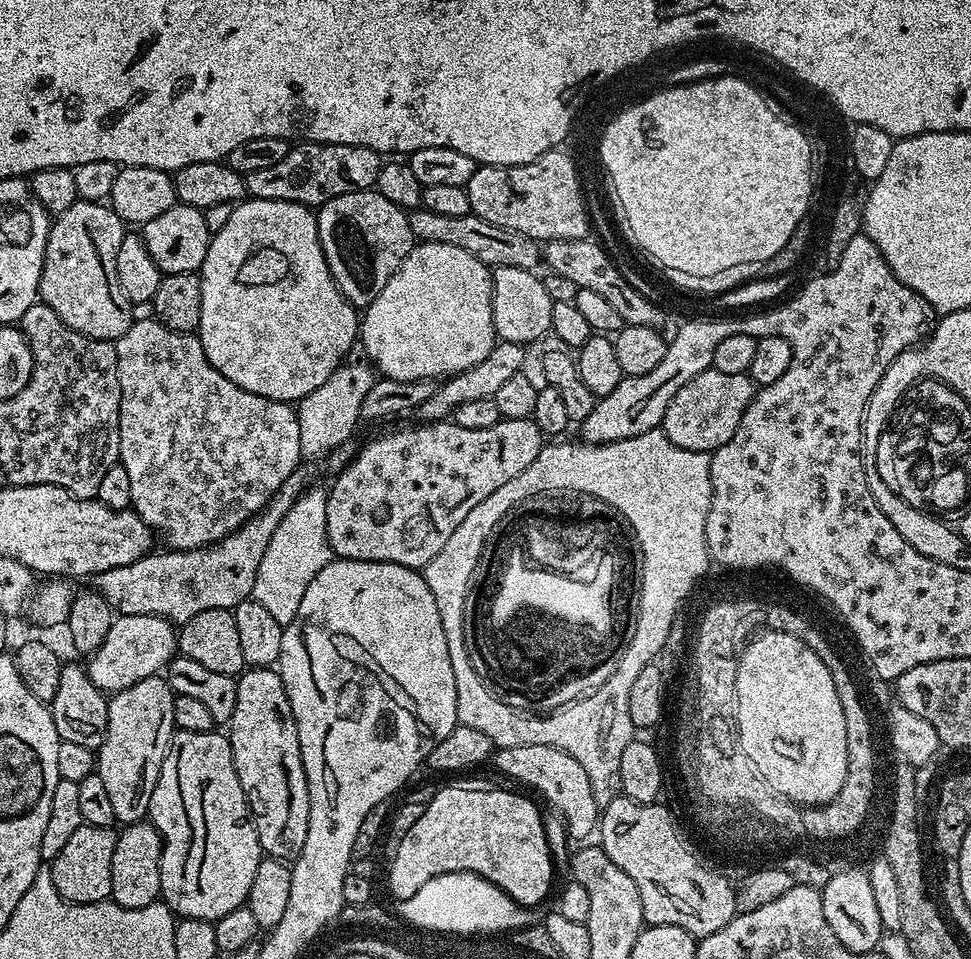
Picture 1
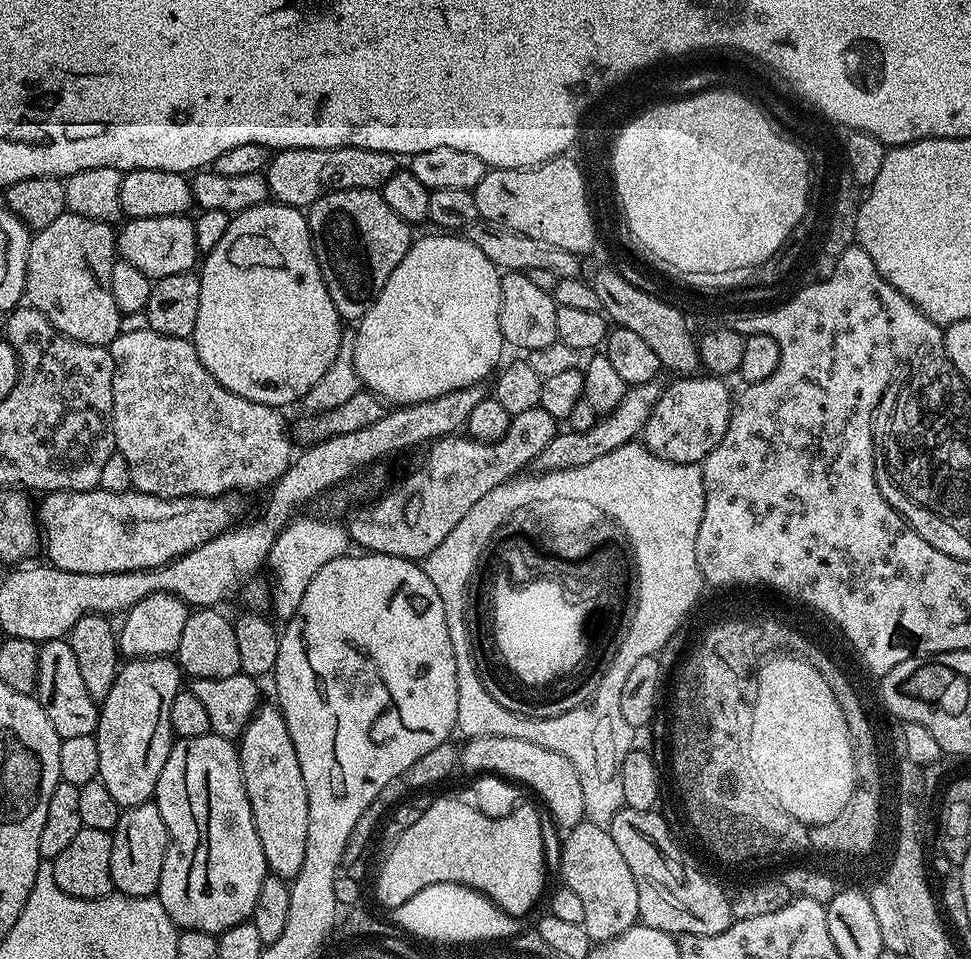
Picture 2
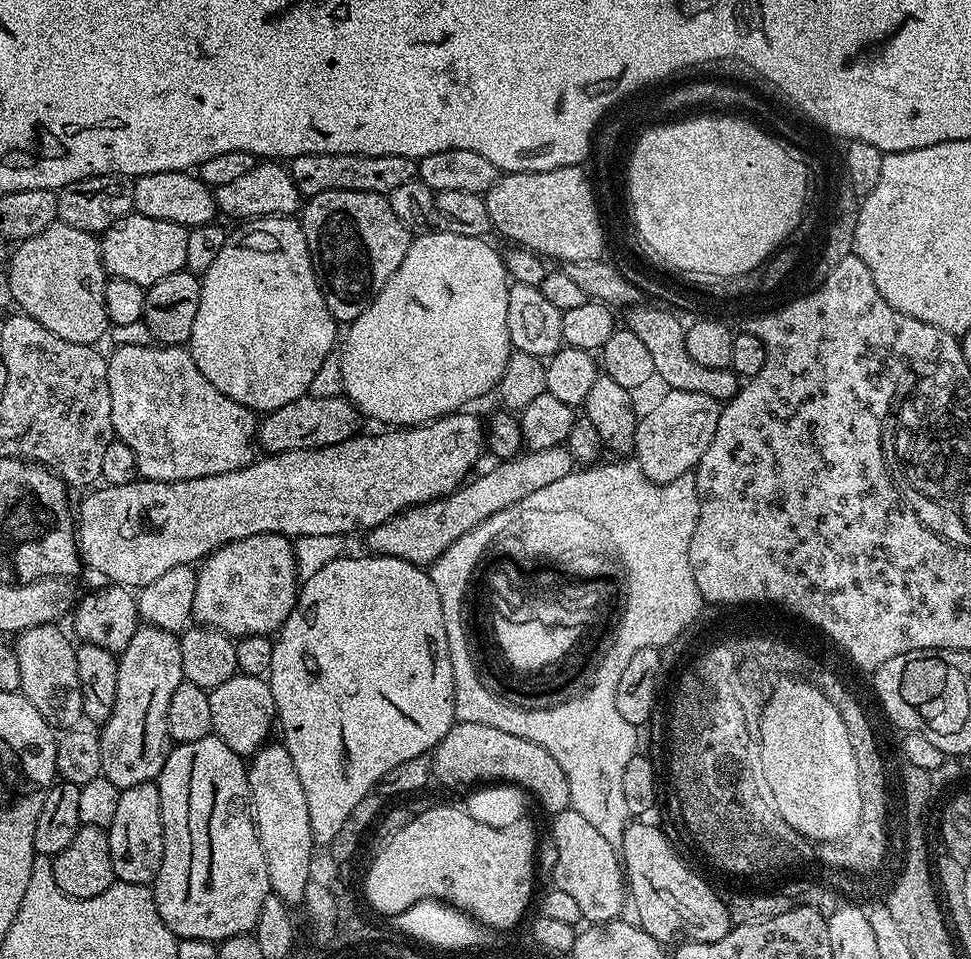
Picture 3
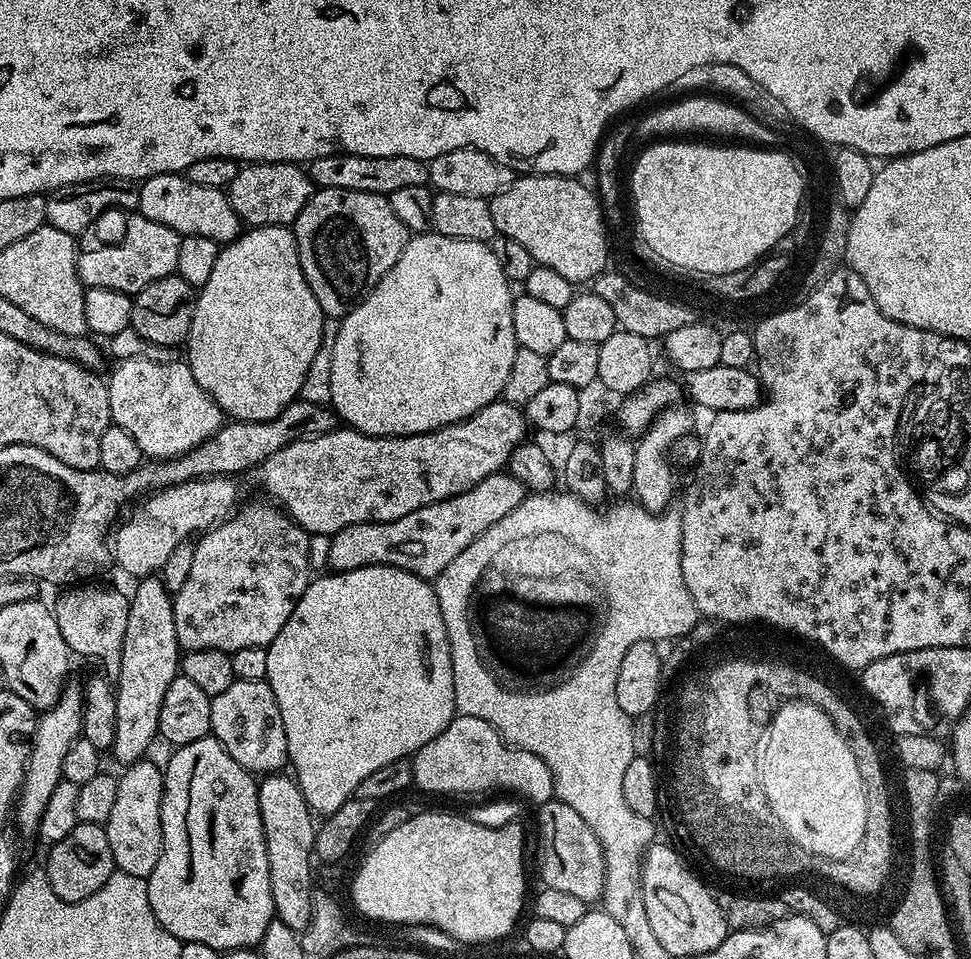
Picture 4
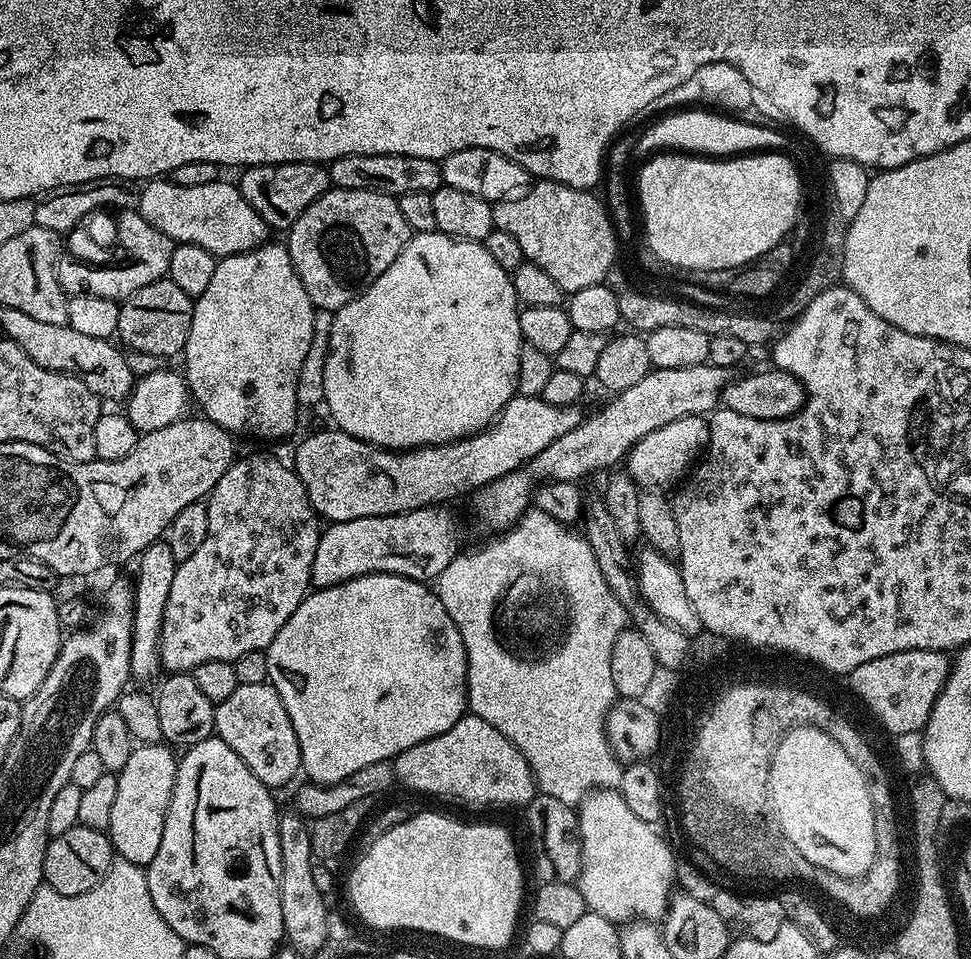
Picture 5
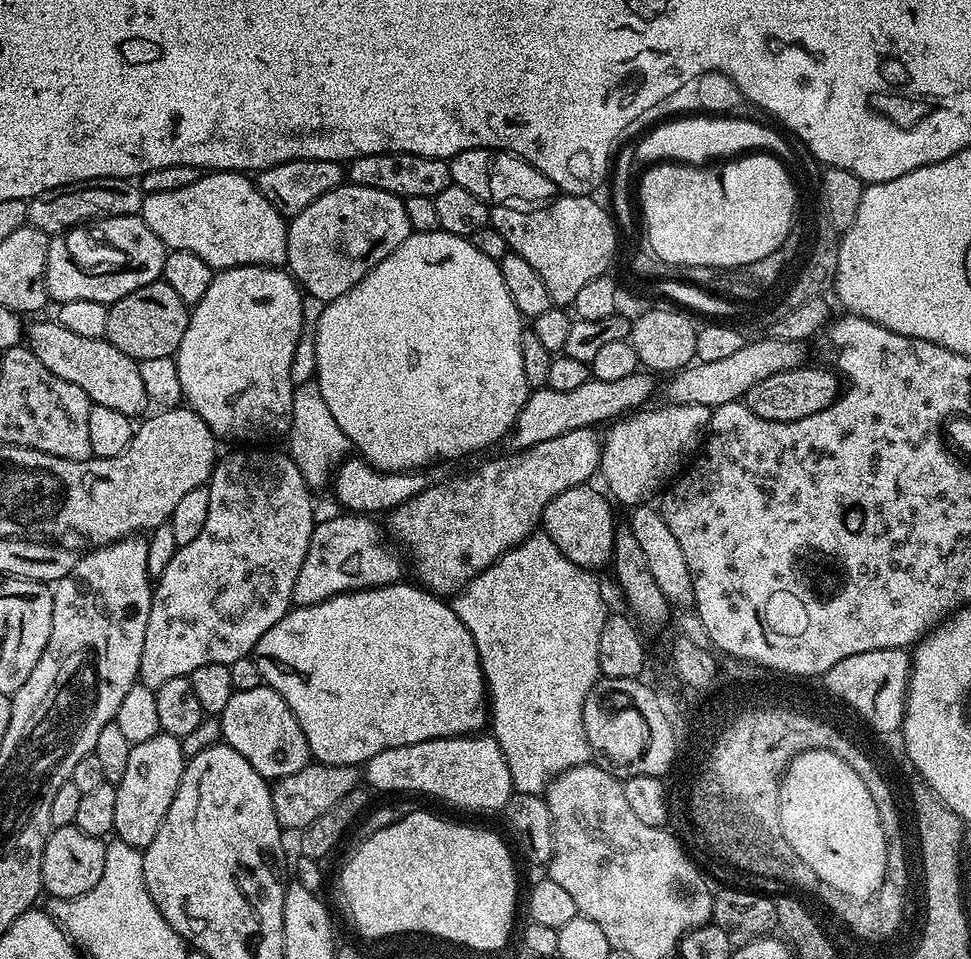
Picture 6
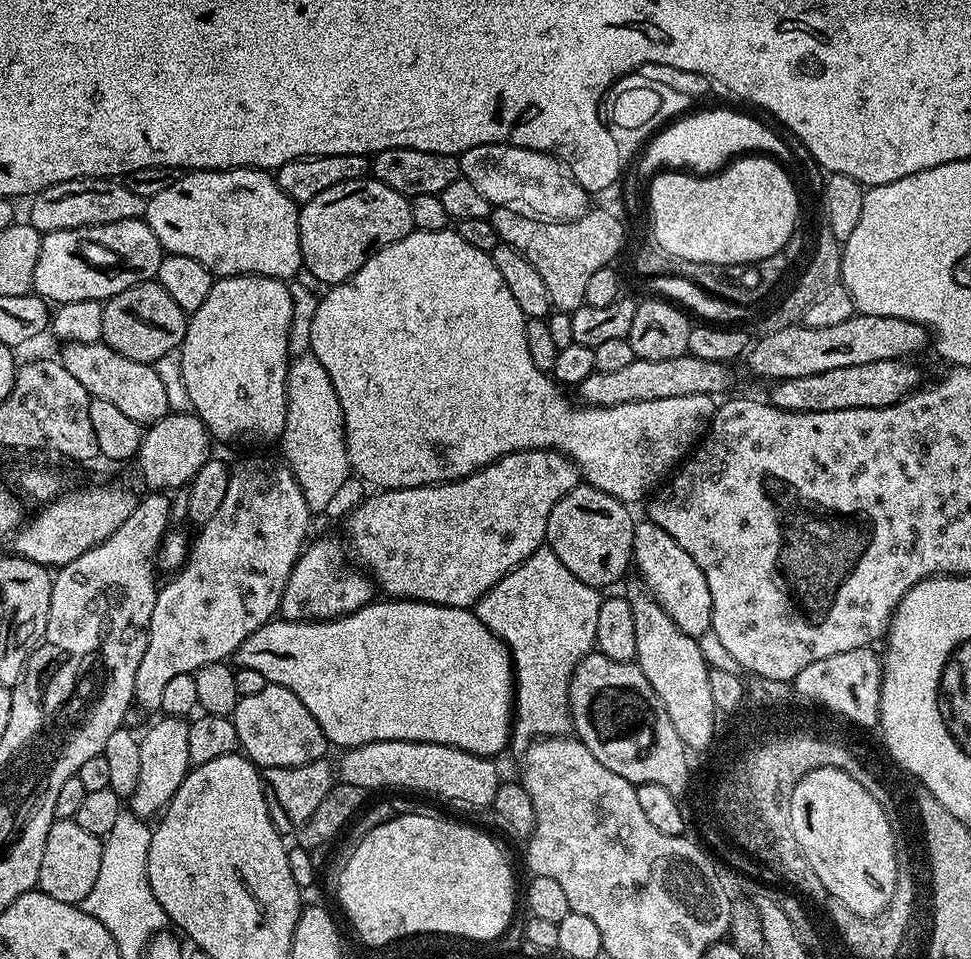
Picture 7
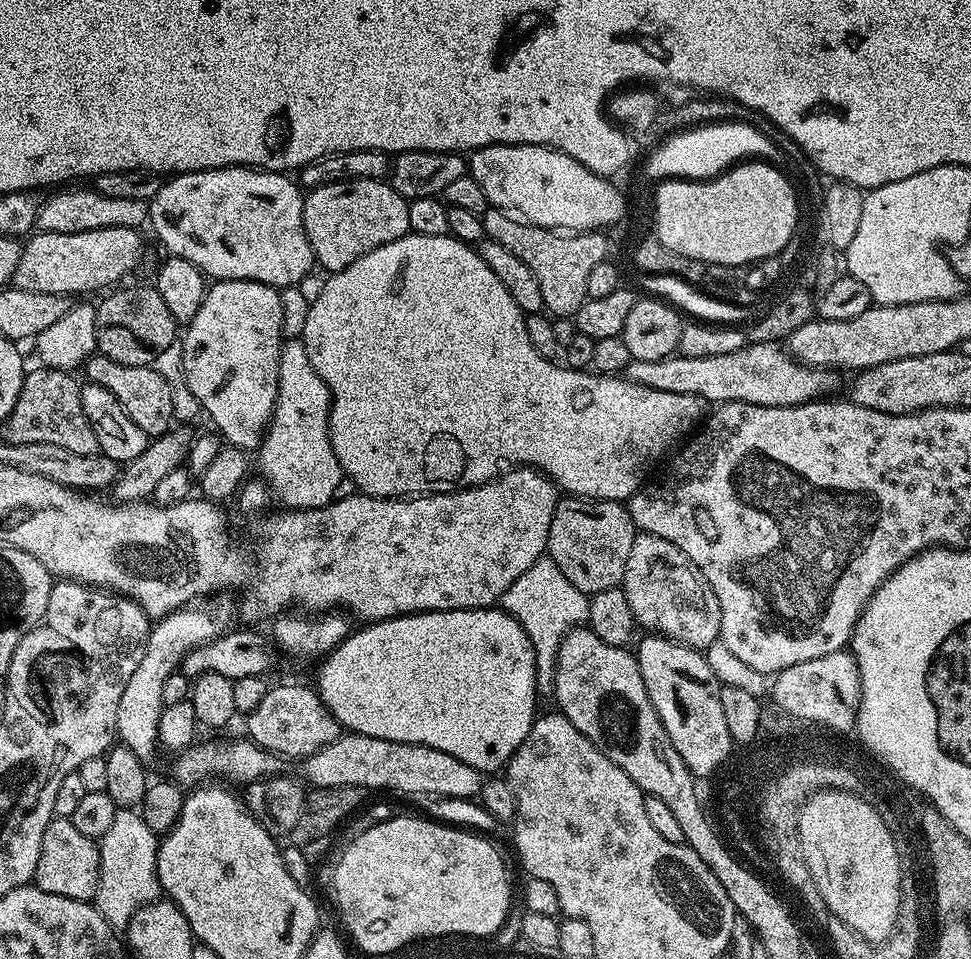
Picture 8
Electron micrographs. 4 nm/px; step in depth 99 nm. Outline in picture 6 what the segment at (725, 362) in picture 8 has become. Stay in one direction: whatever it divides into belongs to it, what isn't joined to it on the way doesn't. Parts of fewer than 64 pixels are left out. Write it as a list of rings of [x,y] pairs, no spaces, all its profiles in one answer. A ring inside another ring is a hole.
[[[637,370],[634,374],[626,374],[626,378],[616,379],[615,382],[590,378],[575,390],[554,390],[547,386],[537,388],[529,395],[524,409],[518,414],[516,426],[510,433],[513,444],[511,447],[516,450],[529,448],[538,442],[550,442],[550,438],[558,438],[570,430],[595,429],[596,424],[607,425],[615,422],[633,410],[643,409],[651,401],[648,399],[656,392],[656,380],[653,373]]]

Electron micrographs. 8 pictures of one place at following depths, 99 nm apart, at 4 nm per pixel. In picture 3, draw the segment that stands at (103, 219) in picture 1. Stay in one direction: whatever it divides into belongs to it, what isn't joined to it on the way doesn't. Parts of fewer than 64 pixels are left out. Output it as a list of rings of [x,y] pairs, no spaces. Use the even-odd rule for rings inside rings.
[[[54,223],[42,234],[34,238],[26,238],[15,245],[16,253],[8,264],[8,292],[23,315],[34,318],[34,322],[42,322],[50,334],[58,334],[58,338],[66,338],[66,342],[99,345],[109,331],[106,300],[104,298],[104,281],[106,273],[100,261],[100,241],[93,233],[78,230],[69,224]]]

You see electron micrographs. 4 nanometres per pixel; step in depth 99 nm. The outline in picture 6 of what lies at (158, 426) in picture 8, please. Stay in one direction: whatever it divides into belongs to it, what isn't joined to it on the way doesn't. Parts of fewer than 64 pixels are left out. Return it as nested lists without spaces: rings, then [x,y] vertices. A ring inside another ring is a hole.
[[[49,322],[36,324],[33,328],[31,325],[27,329],[26,340],[50,374],[58,374],[58,378],[74,382],[74,386],[81,388],[93,404],[110,406],[110,410],[118,410],[118,414],[133,418],[143,417],[149,411],[150,399],[138,361],[122,354],[122,350],[107,338],[82,338],[58,323]]]

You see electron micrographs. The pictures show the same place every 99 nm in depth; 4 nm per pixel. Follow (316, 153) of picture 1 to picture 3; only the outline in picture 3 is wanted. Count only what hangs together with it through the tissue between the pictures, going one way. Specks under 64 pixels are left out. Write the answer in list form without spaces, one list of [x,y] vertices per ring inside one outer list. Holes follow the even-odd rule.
[[[302,154],[290,161],[294,186],[298,186],[301,197],[317,196],[326,190],[354,190],[373,192],[387,196],[397,186],[417,179],[417,161],[405,156],[359,156],[358,154]]]

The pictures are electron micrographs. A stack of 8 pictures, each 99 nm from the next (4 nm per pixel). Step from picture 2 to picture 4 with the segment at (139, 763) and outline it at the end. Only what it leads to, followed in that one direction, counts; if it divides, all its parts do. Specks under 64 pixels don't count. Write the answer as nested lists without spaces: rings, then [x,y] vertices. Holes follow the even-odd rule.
[[[156,574],[137,579],[135,584],[136,589],[130,592],[129,618],[121,650],[121,672],[116,684],[118,726],[110,749],[110,755],[120,766],[134,764],[149,755],[148,747],[160,731],[162,698],[166,698],[166,689],[180,672],[182,659],[178,630],[174,630],[173,593]]]

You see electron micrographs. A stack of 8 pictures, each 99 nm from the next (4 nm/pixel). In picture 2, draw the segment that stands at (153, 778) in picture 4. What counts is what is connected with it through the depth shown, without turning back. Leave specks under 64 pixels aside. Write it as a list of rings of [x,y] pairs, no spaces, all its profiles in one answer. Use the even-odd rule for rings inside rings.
[[[154,802],[125,808],[111,834],[110,878],[113,889],[122,896],[156,896],[169,842],[166,822],[162,822],[162,810],[158,810]]]

